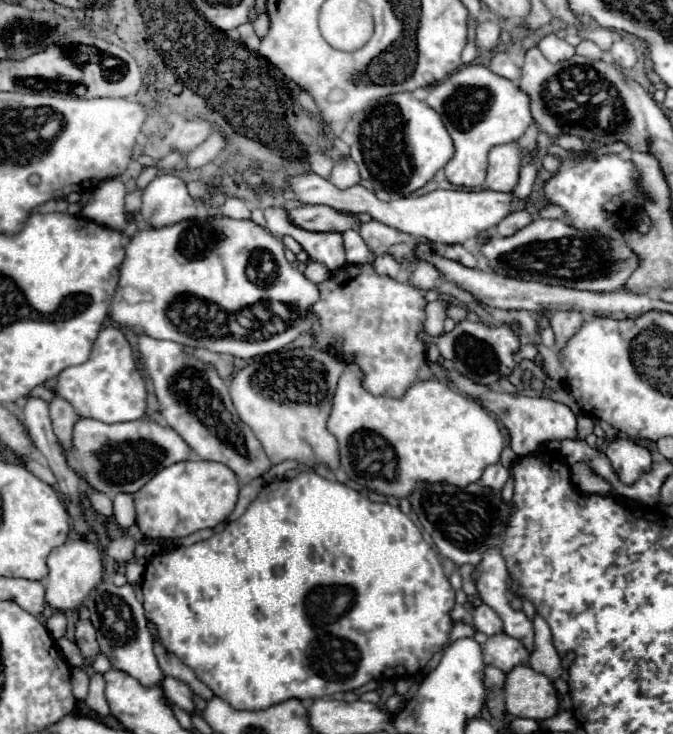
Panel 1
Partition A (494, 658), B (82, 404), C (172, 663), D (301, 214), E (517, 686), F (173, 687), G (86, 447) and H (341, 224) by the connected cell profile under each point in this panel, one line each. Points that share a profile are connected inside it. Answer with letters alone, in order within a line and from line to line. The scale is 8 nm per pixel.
A
B
C
D H
E
F
G

